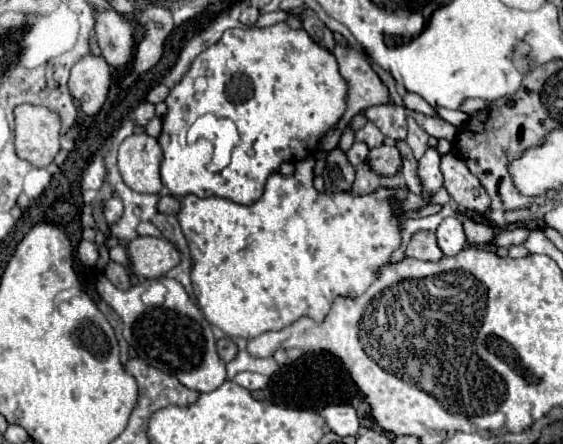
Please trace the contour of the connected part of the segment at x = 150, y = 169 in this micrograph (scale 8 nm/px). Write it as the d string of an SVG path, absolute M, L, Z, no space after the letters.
M146 132L128 136L118 148L118 168L122 180L140 194L158 194L162 190L160 162L160 144Z

